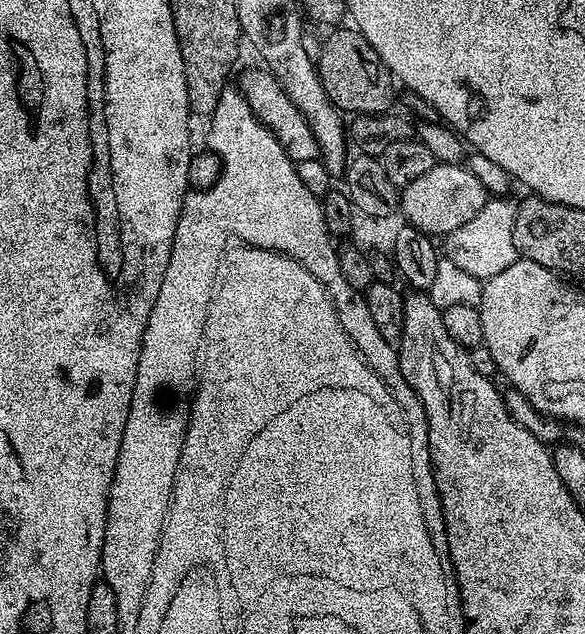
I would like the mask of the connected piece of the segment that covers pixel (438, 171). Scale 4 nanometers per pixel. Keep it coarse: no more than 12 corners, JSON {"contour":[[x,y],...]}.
{"contour":[[438,163],[401,192],[410,227],[444,238],[488,202],[477,174]]}

